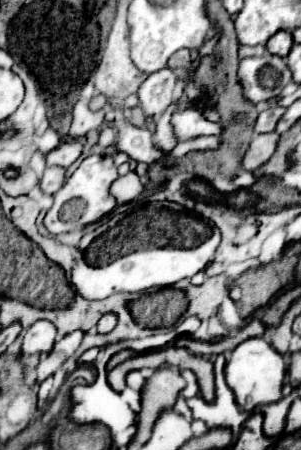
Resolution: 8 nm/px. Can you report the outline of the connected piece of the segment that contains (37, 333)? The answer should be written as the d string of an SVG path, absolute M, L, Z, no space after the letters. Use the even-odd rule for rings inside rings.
M37 321L27 329L23 337L21 353L23 355L49 355L53 351L55 337L57 337L57 329L51 321Z

